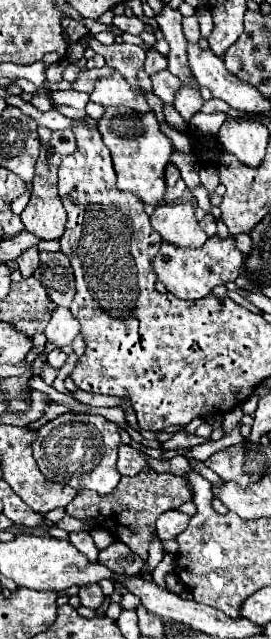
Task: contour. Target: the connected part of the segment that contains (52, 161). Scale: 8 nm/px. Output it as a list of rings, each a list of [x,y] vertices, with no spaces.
[[[63,129],[63,131],[53,131],[49,143],[41,145],[41,155],[37,159],[37,167],[35,167],[35,179],[33,179],[33,187],[31,187],[31,201],[25,207],[25,211],[21,213],[21,219],[25,223],[25,229],[41,239],[59,239],[65,231],[65,223],[67,223],[67,215],[63,209],[63,203],[59,199],[57,193],[57,169],[59,169],[59,161],[65,155],[71,155],[71,151],[75,151],[75,135],[71,129]]]

